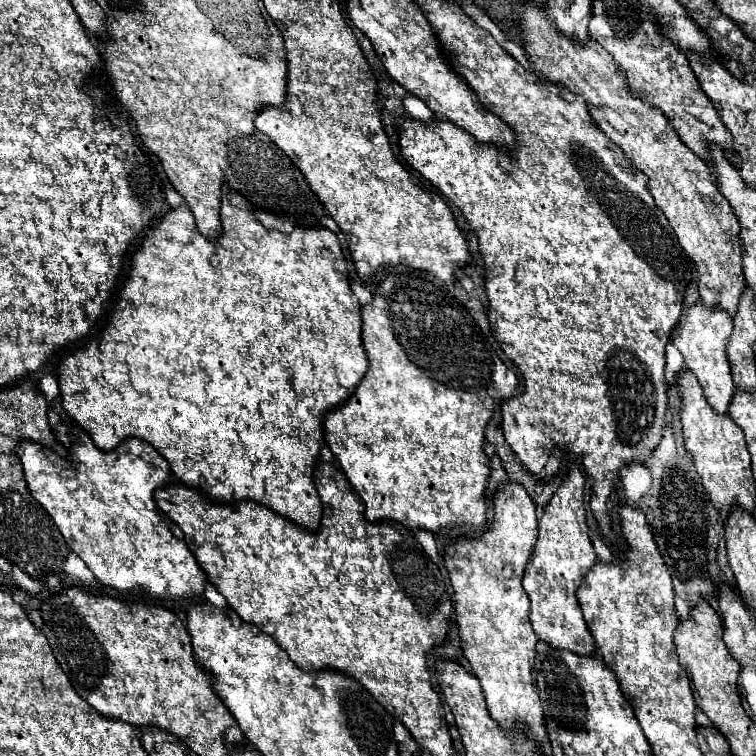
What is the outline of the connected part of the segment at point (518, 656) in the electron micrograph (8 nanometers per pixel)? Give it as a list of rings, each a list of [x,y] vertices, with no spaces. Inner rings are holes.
[[[508,483],[494,497],[494,521],[492,521],[490,529],[476,539],[460,539],[460,541],[448,543],[444,561],[446,561],[450,581],[454,587],[454,609],[456,609],[458,629],[460,629],[460,647],[472,667],[472,673],[478,677],[478,681],[482,685],[492,719],[504,731],[522,733],[526,739],[536,743],[536,749],[540,753],[544,753],[544,747],[548,743],[544,737],[546,721],[544,721],[544,713],[542,713],[538,685],[532,675],[532,663],[534,663],[534,655],[536,655],[538,637],[532,631],[532,625],[528,621],[530,601],[522,587],[522,575],[524,575],[526,563],[532,555],[536,537],[538,537],[536,531],[538,531],[538,519],[536,519],[534,501],[520,485]]]

